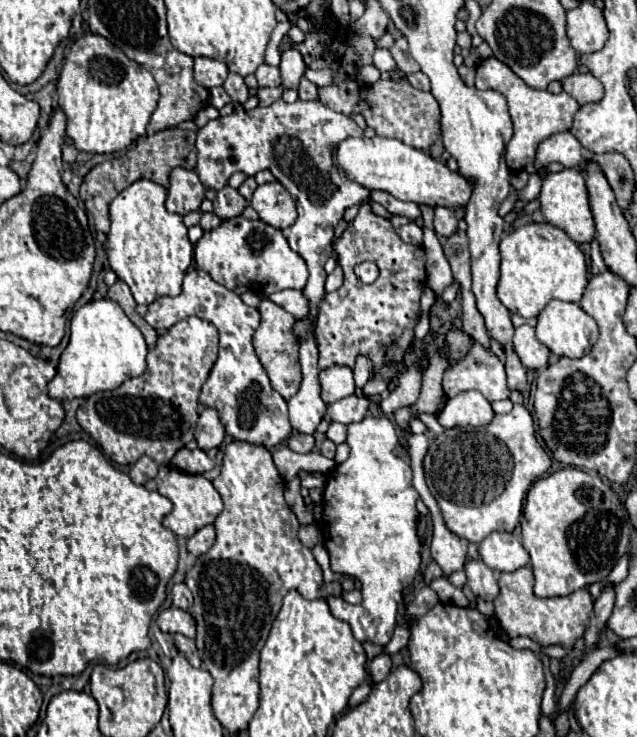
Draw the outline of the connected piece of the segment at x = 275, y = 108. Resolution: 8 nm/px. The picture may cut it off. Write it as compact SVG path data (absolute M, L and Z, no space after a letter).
M276 100L270 106L256 106L254 110L234 110L230 116L220 116L210 120L200 128L196 138L198 164L196 172L206 188L222 190L228 184L228 178L234 172L244 172L254 176L260 170L270 170L280 184L292 194L298 220L282 230L290 248L298 252L308 264L308 284L302 294L308 300L310 314L302 320L296 320L292 332L300 342L300 336L314 328L314 318L318 314L318 304L324 298L326 272L324 264L332 256L332 238L334 228L342 220L344 212L360 204L370 196L370 190L364 190L356 182L348 180L342 170L332 164L332 150L350 136L362 136L362 128L346 114L336 112L324 106L320 100L314 102L294 102Z

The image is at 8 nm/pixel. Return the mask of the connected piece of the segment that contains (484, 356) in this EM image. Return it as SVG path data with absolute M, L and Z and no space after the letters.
M474 342L460 362L446 368L442 386L448 398L464 390L478 390L490 402L510 396L502 360L480 342Z

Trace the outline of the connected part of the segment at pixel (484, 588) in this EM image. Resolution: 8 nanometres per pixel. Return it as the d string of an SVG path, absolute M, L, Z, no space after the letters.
M482 560L466 562L466 574L468 574L468 588L474 592L474 596L482 600L494 600L500 592L498 580L494 578L494 570L490 570Z

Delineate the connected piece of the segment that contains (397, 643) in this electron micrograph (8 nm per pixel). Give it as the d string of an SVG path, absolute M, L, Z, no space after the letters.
M408 624L398 626L398 628L396 628L396 632L394 632L394 638L390 640L390 644L386 644L386 646L384 646L382 654L392 656L392 654L396 654L398 650L402 650L402 648L406 646L406 642L408 642L408 636L410 636L410 628L408 628Z

